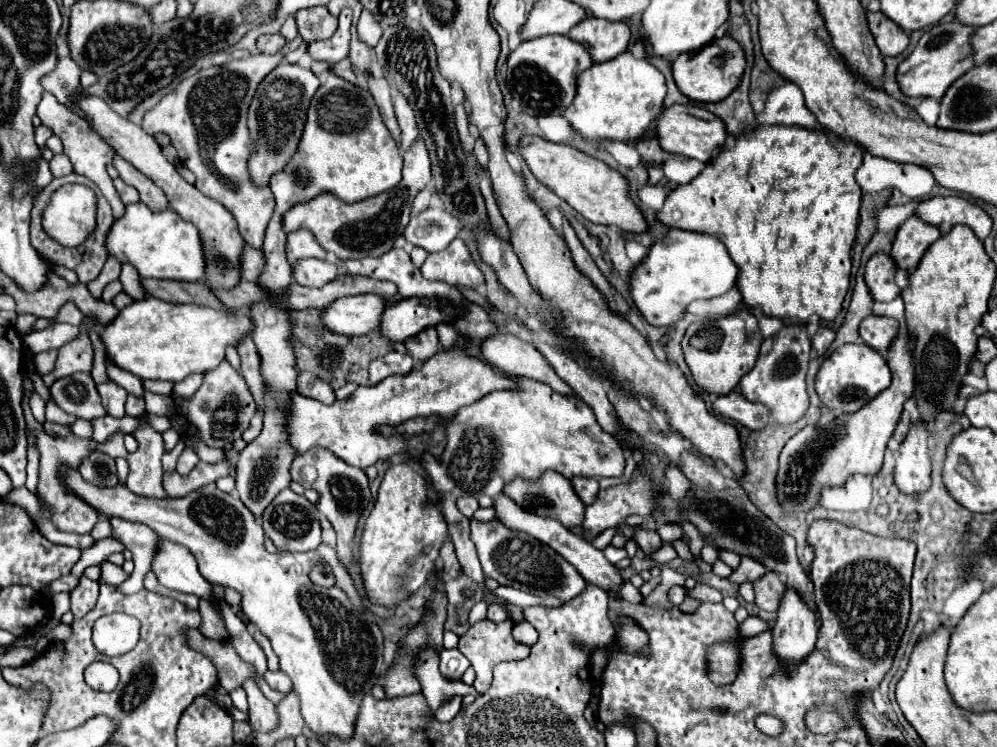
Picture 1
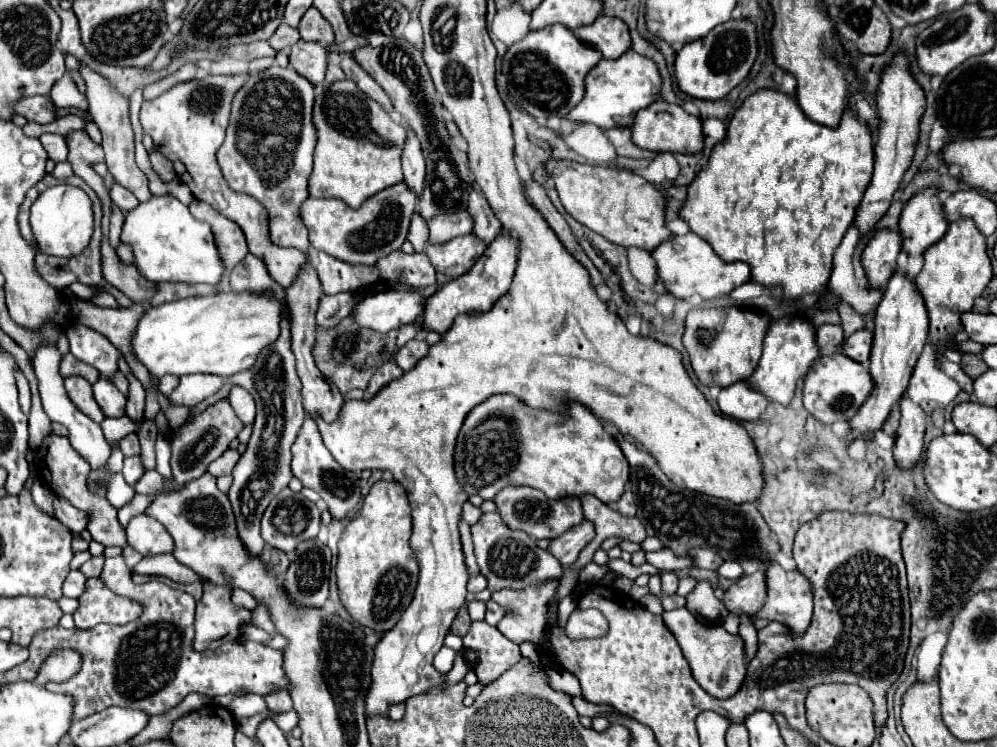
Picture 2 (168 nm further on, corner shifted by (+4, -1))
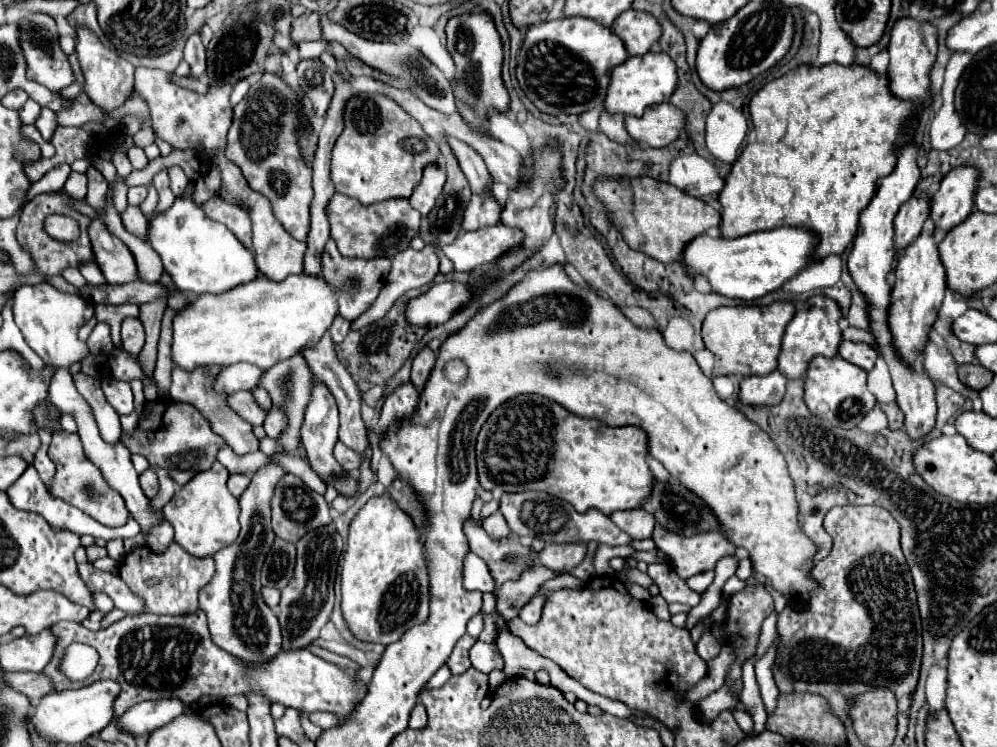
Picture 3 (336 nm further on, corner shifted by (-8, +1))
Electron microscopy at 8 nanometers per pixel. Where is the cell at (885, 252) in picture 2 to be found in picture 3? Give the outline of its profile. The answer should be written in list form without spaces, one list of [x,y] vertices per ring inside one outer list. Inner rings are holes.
[[[912,196],[894,218],[894,246],[902,254],[920,234],[928,218],[928,196]]]

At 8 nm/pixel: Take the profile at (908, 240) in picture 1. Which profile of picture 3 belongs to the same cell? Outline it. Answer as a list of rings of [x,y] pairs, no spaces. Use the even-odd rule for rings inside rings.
[[[970,166],[956,168],[942,178],[940,188],[930,198],[930,218],[938,230],[952,230],[972,212],[976,180],[978,170]]]

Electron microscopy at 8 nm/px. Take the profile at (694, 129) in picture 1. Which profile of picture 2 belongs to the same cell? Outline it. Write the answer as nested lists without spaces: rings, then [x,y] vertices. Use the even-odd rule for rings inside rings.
[[[654,102],[648,108],[640,110],[630,126],[632,140],[636,146],[650,152],[674,152],[674,154],[696,154],[704,148],[702,120],[688,114],[680,104]]]

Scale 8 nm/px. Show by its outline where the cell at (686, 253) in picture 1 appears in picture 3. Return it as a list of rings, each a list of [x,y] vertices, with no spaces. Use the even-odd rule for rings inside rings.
[[[774,228],[766,232],[754,232],[734,240],[710,238],[700,234],[682,252],[682,264],[686,272],[708,278],[712,292],[728,298],[756,300],[768,292],[778,290],[788,278],[808,266],[816,238],[802,228]]]

